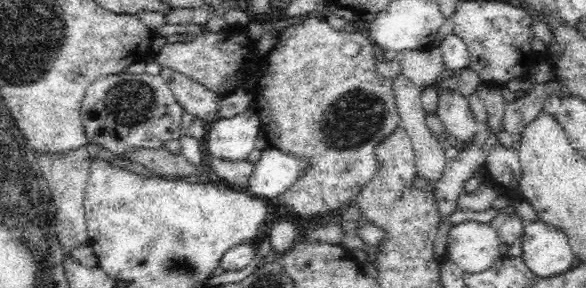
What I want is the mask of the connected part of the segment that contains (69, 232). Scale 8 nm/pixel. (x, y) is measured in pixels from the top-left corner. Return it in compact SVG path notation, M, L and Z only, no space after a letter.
M86 147L74 149L70 153L66 153L64 157L50 157L50 155L40 155L36 157L40 161L40 169L42 175L48 181L48 187L52 191L54 197L54 207L56 207L56 237L60 241L60 245L64 245L66 251L72 251L76 247L86 245L88 241L88 219L86 219L86 207L84 207L84 189L90 177L90 165L92 165L92 157L86 151Z

